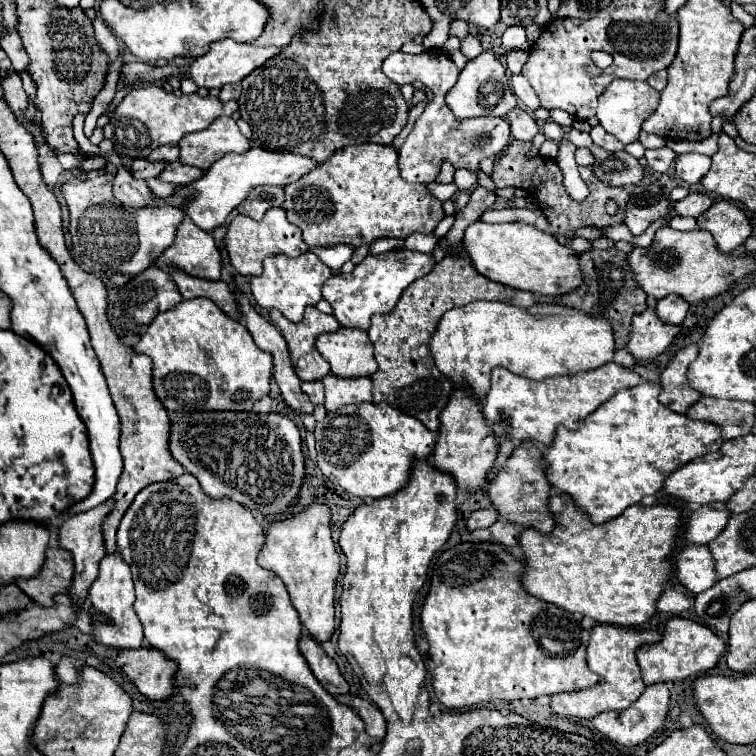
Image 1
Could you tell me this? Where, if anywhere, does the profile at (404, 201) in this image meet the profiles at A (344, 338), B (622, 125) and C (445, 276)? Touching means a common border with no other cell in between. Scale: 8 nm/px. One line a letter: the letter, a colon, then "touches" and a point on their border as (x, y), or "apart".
A: apart
B: apart
C: apart

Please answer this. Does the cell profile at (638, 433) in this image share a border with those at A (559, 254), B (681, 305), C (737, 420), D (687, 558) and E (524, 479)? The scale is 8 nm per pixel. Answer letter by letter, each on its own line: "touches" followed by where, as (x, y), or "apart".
A: apart
B: apart
C: touches (708, 422)
D: apart
E: touches (543, 469)

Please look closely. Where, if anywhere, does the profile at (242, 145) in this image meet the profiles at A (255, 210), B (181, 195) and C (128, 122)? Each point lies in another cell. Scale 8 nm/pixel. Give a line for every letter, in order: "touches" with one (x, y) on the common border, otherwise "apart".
A: apart
B: touches (228, 153)
C: touches (205, 128)

